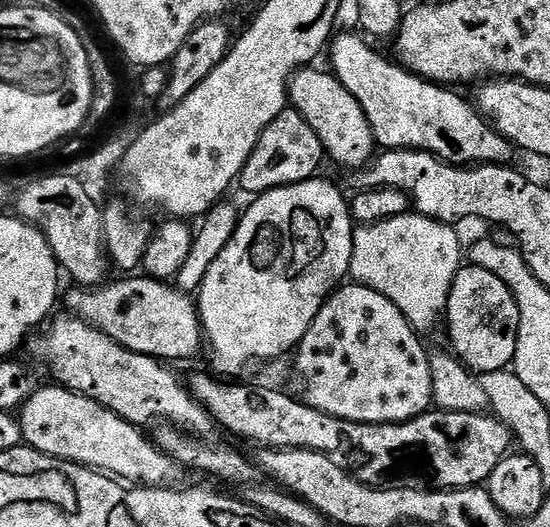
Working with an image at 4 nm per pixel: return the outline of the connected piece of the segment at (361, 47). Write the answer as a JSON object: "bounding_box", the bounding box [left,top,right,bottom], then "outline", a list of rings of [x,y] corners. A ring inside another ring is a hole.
{"bounding_box":[331,35,515,166],"outline":[[[356,35],[332,37],[331,72],[363,108],[376,143],[382,149],[412,148],[458,166],[508,165],[512,161],[509,159],[515,153],[514,145],[502,138],[476,107],[457,93],[460,91],[434,84],[400,63],[389,61],[372,48],[374,45],[364,35]]]}

